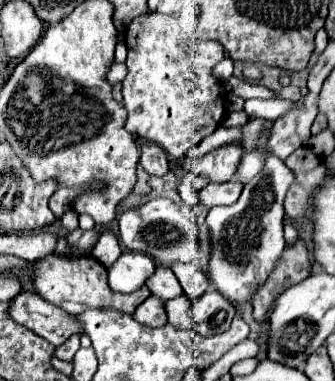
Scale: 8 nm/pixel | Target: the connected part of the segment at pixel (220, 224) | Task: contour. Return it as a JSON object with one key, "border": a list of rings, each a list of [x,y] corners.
{"border":[[[268,157],[266,167],[244,185],[240,199],[230,207],[212,207],[206,215],[210,231],[208,279],[234,305],[252,301],[256,287],[268,279],[284,251],[284,197],[296,175],[278,157]]]}

